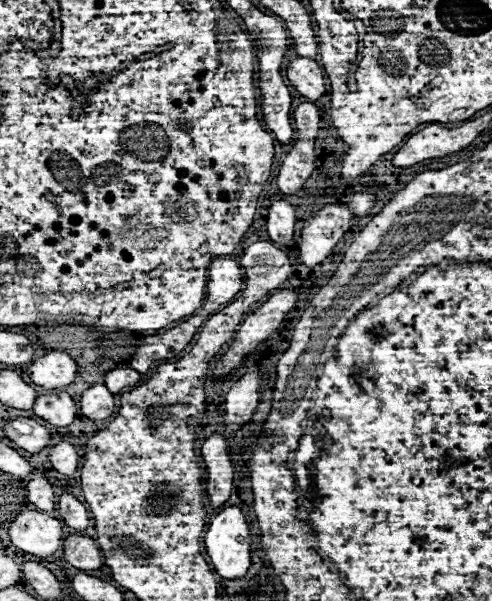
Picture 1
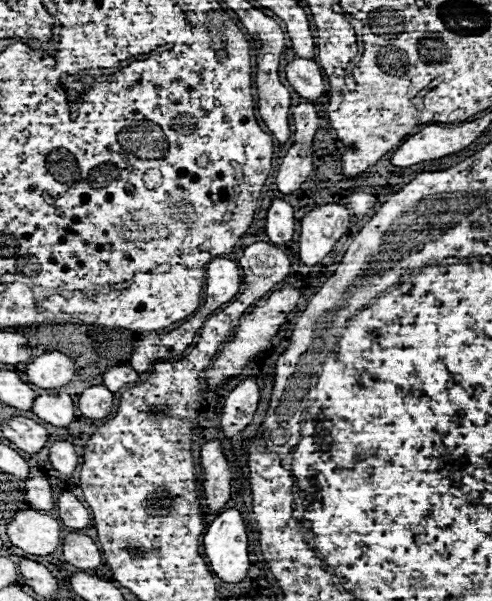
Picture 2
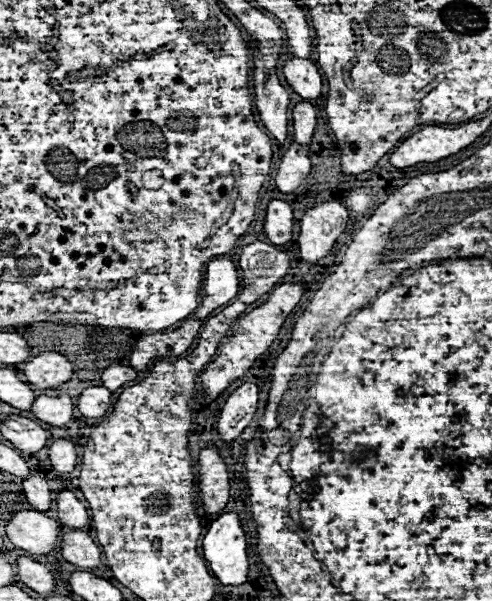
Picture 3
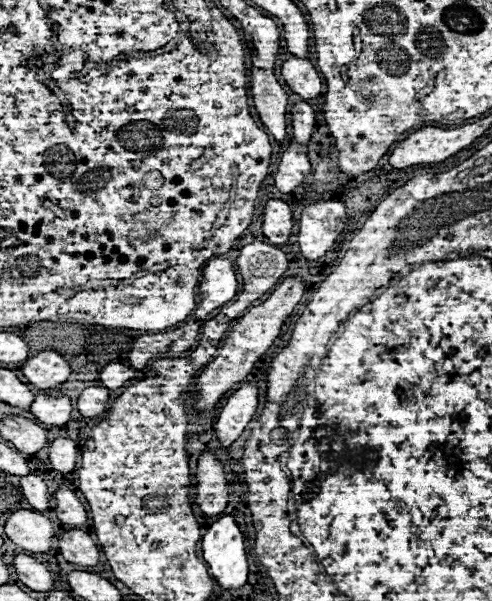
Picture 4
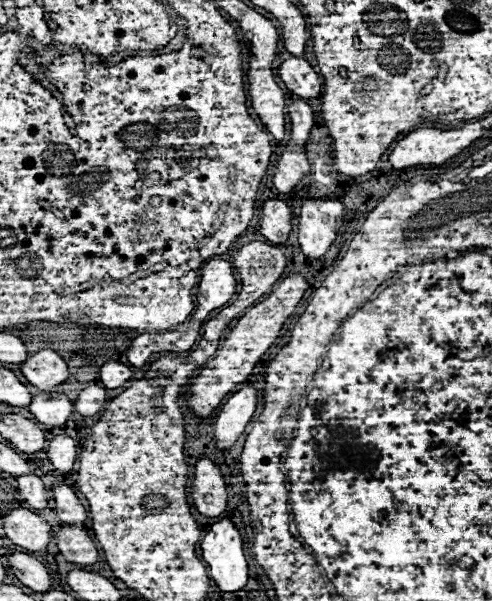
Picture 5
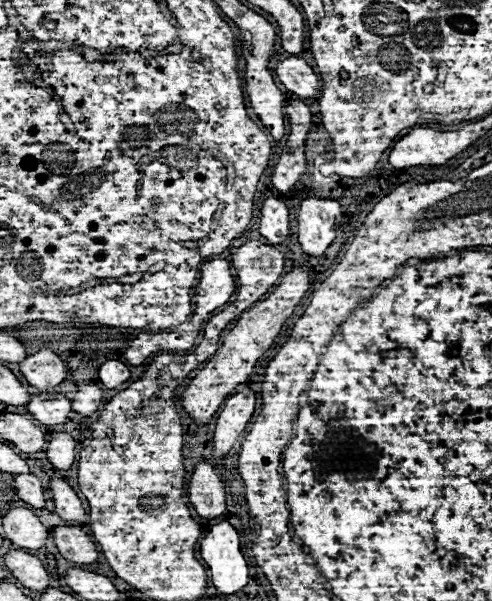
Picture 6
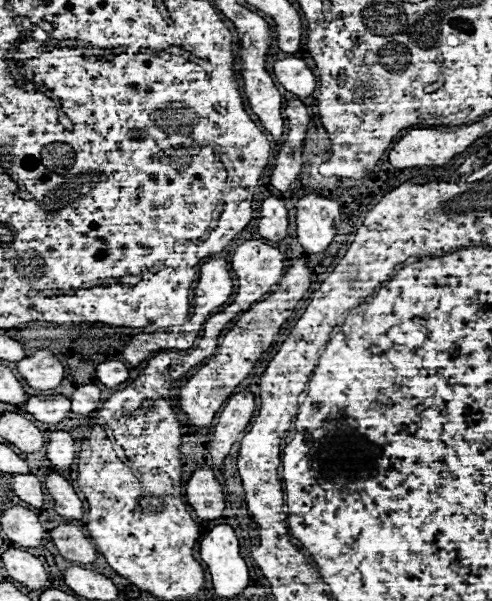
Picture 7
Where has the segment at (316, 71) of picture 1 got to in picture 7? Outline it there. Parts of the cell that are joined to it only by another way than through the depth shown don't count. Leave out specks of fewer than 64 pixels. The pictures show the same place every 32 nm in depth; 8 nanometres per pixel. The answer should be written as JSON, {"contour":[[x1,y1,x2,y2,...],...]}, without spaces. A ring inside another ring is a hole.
{"contour":[[282,58,274,62,276,80,298,98,306,98,316,90,316,80,302,58]]}

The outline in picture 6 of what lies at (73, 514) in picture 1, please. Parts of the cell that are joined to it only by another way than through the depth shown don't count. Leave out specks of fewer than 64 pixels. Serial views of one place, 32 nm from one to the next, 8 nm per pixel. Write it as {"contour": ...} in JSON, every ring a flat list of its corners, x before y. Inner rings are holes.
{"contour":[[52,476,48,482,48,490,52,492,54,504,56,504,56,514,66,520,66,522,84,522,86,518,86,510,80,502,80,498,76,496,74,488,60,476]]}

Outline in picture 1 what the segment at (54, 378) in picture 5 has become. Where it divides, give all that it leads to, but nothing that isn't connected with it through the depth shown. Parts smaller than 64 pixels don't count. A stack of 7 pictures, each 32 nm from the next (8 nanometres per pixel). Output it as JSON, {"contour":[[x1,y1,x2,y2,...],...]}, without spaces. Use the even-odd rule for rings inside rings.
{"contour":[[50,352,28,366,32,384,42,388,64,388,76,378,76,362,64,352]]}

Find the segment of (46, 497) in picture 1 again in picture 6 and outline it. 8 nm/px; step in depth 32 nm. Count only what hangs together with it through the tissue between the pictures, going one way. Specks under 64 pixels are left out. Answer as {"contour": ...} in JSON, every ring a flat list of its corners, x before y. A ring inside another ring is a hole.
{"contour":[[18,474,14,476,14,488,20,500,28,502,32,508,44,508,46,506,46,490,38,476,34,474]]}

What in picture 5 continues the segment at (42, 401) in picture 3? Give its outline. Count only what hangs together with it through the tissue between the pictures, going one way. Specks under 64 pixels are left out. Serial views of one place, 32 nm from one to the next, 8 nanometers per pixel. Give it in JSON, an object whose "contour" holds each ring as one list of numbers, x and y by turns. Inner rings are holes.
{"contour":[[42,392,32,398,28,410,34,414,34,418,42,424,48,426,62,426,70,412,72,412,72,402,58,392]]}

